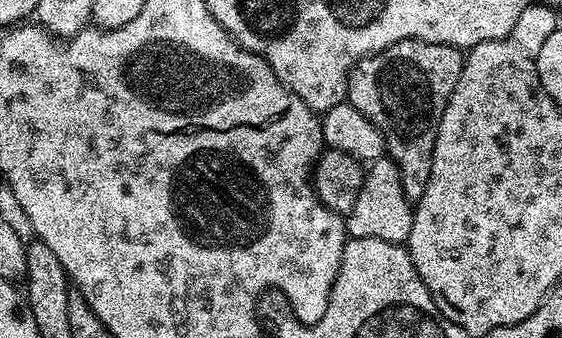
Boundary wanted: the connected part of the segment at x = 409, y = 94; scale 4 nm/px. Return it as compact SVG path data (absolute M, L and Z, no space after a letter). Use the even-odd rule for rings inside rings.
M410 38L393 44L380 54L370 54L361 59L347 78L346 101L383 133L386 157L397 164L401 172L401 188L405 188L405 196L412 204L419 201L425 192L425 184L429 184L429 172L433 168L433 148L437 144L437 128L449 104L449 96L453 96L453 88L457 88L457 80L461 80L464 57L464 51L460 47Z

